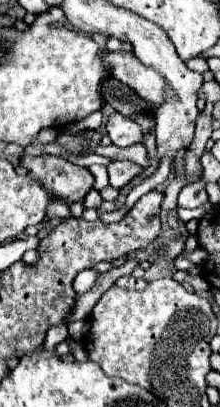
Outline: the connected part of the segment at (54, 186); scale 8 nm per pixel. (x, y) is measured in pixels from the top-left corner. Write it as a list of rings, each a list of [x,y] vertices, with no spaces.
[[[22,156],[20,164],[30,170],[30,178],[38,180],[54,198],[66,204],[82,200],[94,184],[90,170],[74,166],[60,156]]]

